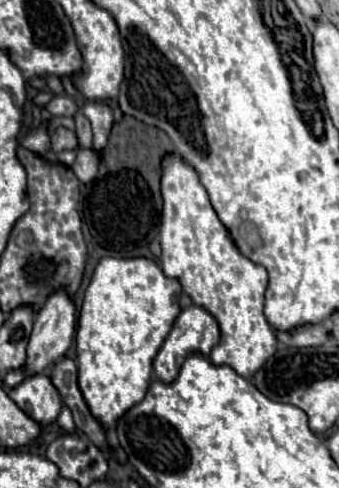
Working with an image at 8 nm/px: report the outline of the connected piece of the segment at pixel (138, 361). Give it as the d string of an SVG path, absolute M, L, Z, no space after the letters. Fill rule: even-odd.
M103 258L85 292L77 322L77 384L93 418L111 430L117 420L145 398L151 384L153 358L179 316L181 284L165 278L161 268L147 260Z

